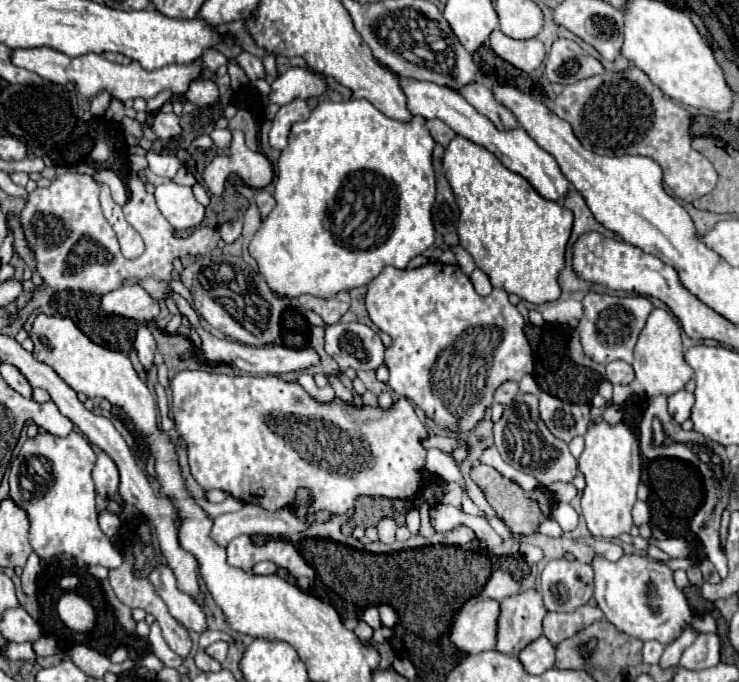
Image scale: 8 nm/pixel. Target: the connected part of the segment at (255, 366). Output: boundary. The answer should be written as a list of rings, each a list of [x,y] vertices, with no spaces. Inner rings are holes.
[[[173,293],[173,299],[179,307],[179,311],[189,317],[191,325],[199,331],[203,343],[199,347],[199,357],[207,363],[231,363],[231,365],[237,365],[241,371],[245,373],[253,373],[253,375],[281,375],[281,373],[289,373],[289,371],[301,371],[301,369],[309,369],[313,365],[319,365],[319,355],[315,349],[311,347],[305,347],[305,349],[291,349],[291,347],[285,347],[285,345],[265,345],[265,347],[249,347],[249,345],[241,345],[241,343],[233,343],[229,339],[217,339],[213,337],[211,333],[207,333],[201,323],[199,323],[199,315],[191,309],[191,305],[177,293]]]

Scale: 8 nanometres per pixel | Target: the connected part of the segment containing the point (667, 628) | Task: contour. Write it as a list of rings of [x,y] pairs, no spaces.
[[[637,553],[623,555],[617,563],[611,563],[599,555],[591,565],[595,569],[595,601],[605,613],[605,619],[619,631],[641,641],[655,639],[663,645],[669,645],[689,625],[689,603],[683,591],[673,583],[673,571],[667,565]]]

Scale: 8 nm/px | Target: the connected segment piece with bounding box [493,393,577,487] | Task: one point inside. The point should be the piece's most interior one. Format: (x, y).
(528, 445)

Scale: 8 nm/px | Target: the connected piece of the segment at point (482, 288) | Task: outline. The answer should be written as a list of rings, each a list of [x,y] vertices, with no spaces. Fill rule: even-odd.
[[[475,269],[473,273],[471,273],[471,283],[473,283],[473,287],[475,287],[475,291],[479,293],[479,295],[489,295],[491,293],[491,283],[489,283],[489,277],[481,271],[481,269]]]

